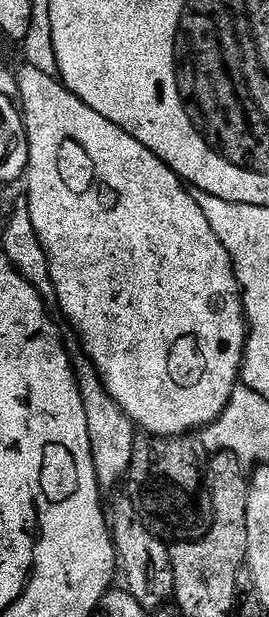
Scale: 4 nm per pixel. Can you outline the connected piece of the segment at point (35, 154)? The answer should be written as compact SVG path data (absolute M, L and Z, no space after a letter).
M27 62L21 65L16 72L16 88L20 91L19 107L20 104L24 107L22 123L26 137L26 185L28 184L26 219L36 231L36 239L40 242L42 256L52 279L51 291L56 292L61 314L80 335L79 343L92 359L92 365L98 370L106 390L114 398L114 402L122 406L122 410L137 429L143 430L149 436L181 438L207 428L223 414L232 391L238 387L240 368L244 365L244 345L248 342L240 283L236 281L236 271L226 246L222 246L222 242L218 242L218 234L210 230L210 222L206 222L206 214L202 214L202 206L198 206L195 195L176 172L170 170L166 162L162 162L162 158L146 150L146 146L142 146L138 138L130 138L126 130L102 118L98 110L90 110L90 106L78 99L55 75L38 70Z

